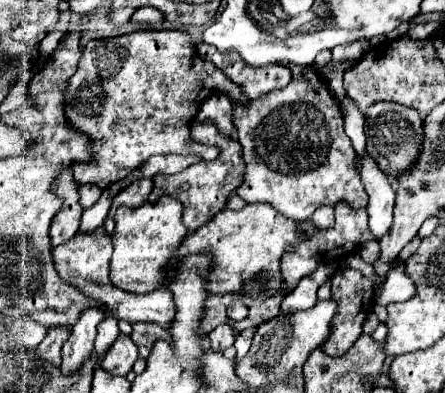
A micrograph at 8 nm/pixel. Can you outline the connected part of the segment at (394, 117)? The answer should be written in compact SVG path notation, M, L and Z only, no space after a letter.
M377 102L369 106L369 110L365 110L365 136L369 156L391 180L395 180L403 170L411 168L419 156L419 148L423 142L423 122L413 108L405 108L393 102Z

